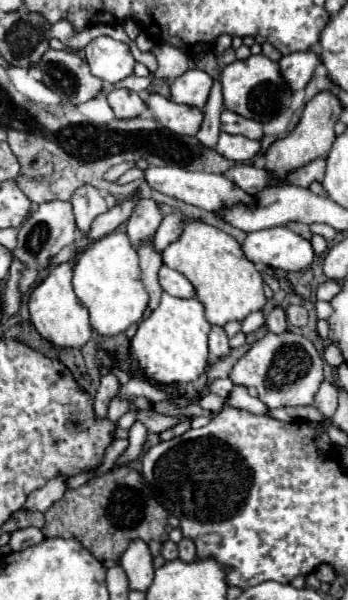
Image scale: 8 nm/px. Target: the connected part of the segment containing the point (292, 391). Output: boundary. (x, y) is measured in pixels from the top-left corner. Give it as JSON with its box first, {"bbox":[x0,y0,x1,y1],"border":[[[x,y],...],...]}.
{"bbox":[231,331,323,407],"border":[[[289,331],[283,335],[267,333],[237,361],[231,371],[231,381],[235,385],[257,389],[257,397],[267,407],[303,407],[313,403],[313,397],[323,383],[323,367],[321,355],[303,335]]]}

